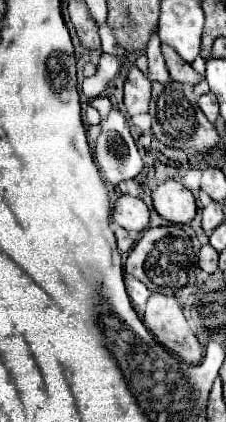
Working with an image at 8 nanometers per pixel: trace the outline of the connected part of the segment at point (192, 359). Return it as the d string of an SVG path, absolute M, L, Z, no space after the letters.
M153 293L145 305L143 323L163 347L177 353L185 363L197 365L201 361L203 349L175 297Z

